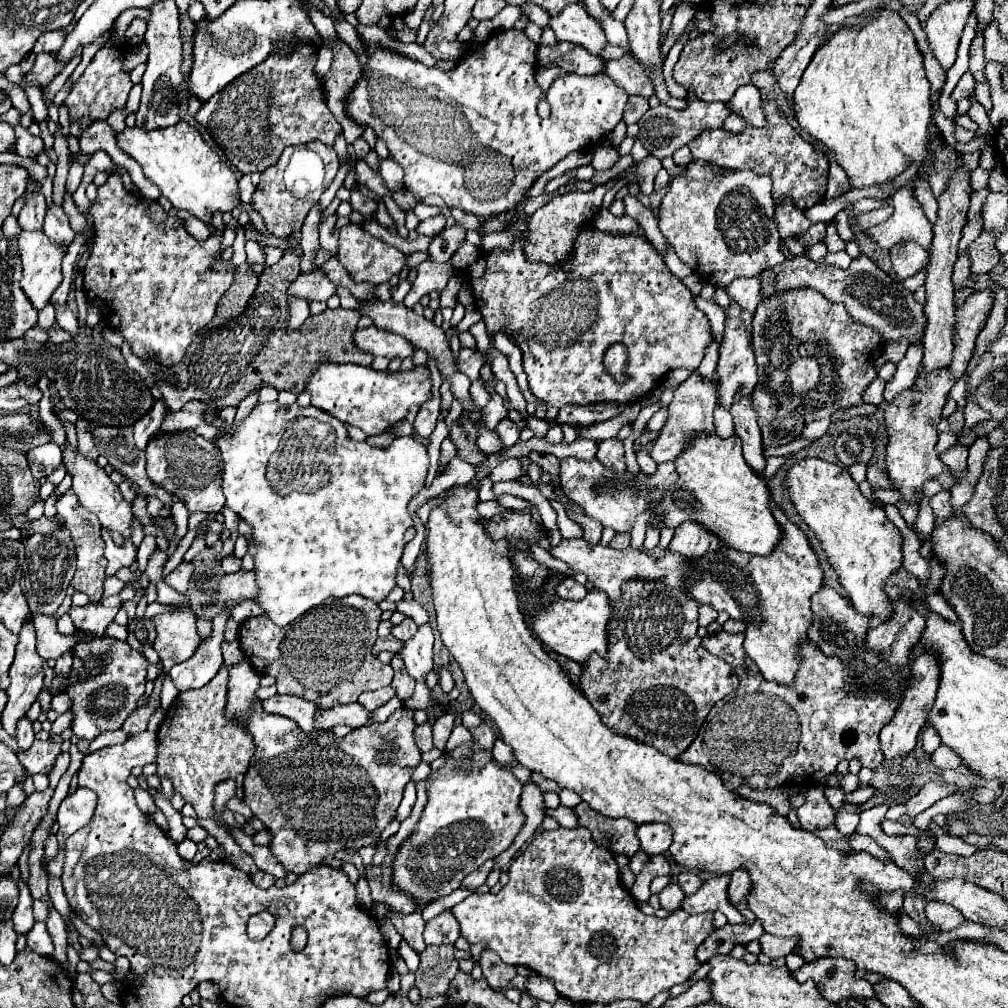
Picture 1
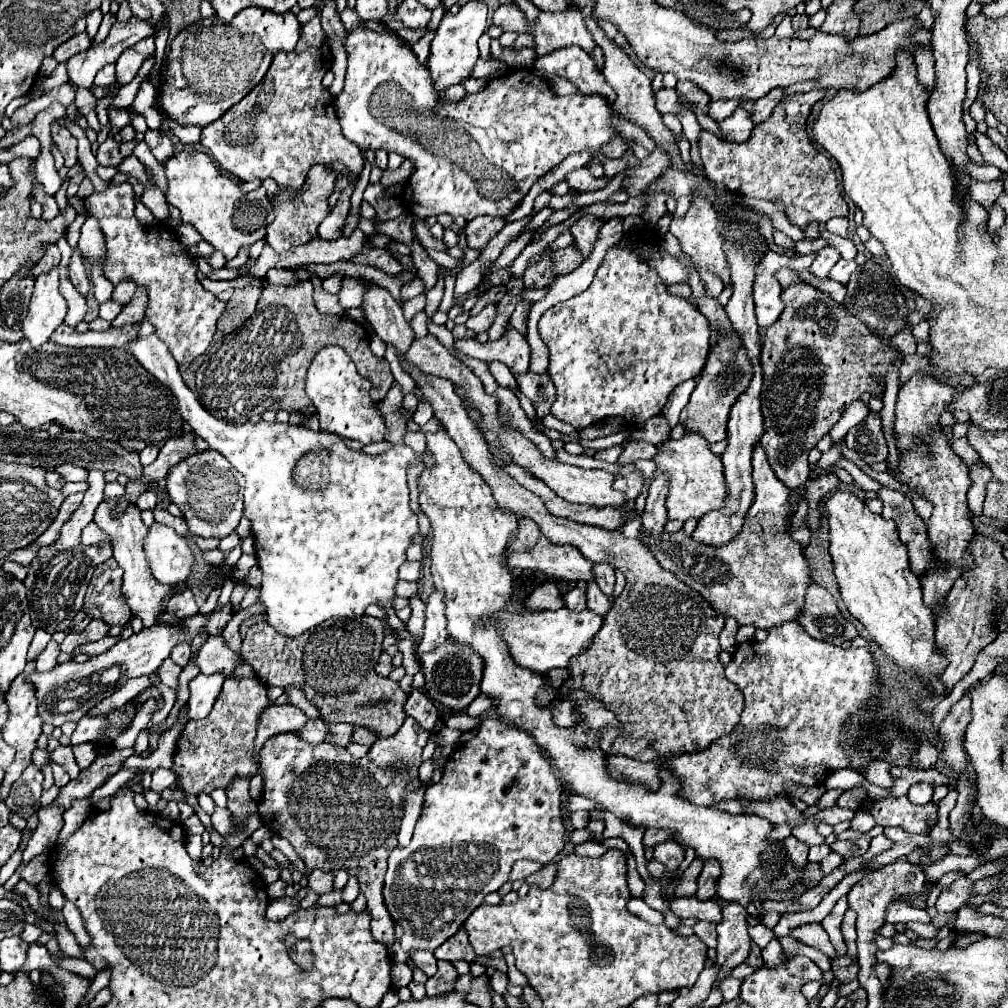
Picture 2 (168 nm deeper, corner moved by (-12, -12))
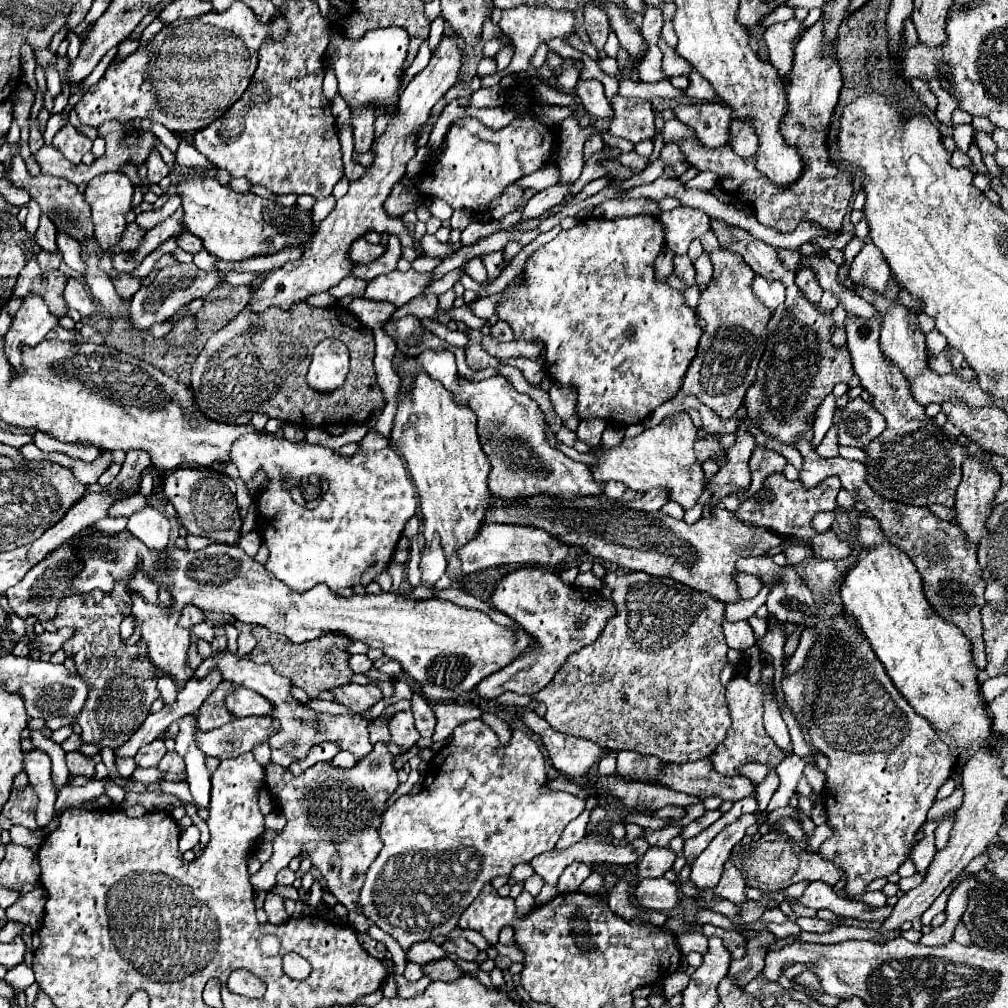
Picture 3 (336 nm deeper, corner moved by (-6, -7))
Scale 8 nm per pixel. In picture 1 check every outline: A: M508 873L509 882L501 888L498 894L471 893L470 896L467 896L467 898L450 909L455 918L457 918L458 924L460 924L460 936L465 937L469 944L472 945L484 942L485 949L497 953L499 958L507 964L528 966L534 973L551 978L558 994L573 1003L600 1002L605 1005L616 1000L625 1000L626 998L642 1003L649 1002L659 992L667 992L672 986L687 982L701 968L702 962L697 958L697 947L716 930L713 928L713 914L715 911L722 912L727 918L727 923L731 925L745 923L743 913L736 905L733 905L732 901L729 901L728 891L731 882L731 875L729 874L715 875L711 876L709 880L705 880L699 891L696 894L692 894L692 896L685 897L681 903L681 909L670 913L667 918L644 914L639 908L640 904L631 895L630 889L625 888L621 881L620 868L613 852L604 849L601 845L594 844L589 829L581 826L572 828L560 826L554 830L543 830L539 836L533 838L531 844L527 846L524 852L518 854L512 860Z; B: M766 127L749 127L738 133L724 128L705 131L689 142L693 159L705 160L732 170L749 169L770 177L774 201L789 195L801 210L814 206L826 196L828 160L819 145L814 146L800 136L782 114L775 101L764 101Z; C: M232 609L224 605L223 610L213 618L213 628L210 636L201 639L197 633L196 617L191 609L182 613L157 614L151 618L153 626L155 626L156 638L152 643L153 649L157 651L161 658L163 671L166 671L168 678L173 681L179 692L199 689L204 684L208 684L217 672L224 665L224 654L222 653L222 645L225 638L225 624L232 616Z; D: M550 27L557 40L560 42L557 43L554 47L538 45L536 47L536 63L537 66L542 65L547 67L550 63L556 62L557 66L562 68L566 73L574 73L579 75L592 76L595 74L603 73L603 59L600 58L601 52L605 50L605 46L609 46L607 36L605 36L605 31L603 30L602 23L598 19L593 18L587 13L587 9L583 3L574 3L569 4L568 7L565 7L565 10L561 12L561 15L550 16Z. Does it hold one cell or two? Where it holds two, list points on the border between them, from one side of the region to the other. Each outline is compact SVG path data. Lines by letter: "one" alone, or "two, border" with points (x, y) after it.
A: two, border (681, 909), (692, 914), (707, 910), (713, 912)
B: one
C: two, border (202, 640), (189, 657), (175, 664), (167, 672)
D: two, border (560, 41), (565, 40), (579, 44), (598, 56)

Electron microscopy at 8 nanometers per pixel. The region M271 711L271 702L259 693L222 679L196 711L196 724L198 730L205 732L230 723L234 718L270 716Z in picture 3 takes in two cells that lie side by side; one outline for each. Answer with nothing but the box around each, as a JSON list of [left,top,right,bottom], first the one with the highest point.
[[196,679,238,731],[226,686,272,718]]

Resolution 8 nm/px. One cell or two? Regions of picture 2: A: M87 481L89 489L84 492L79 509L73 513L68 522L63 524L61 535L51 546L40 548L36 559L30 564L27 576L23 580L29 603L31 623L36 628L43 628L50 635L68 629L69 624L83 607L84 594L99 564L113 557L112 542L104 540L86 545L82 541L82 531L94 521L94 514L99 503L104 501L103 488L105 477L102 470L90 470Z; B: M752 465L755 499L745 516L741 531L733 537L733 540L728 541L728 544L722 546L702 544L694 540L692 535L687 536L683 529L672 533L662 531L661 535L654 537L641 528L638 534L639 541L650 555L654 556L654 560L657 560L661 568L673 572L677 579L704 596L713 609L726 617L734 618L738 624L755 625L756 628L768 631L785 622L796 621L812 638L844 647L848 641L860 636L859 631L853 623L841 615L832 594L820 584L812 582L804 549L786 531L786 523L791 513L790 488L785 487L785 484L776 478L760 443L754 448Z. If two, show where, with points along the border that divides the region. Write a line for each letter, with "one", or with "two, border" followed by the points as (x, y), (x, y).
A: one
B: two, border (812, 583), (805, 589), (804, 603), (796, 620)

